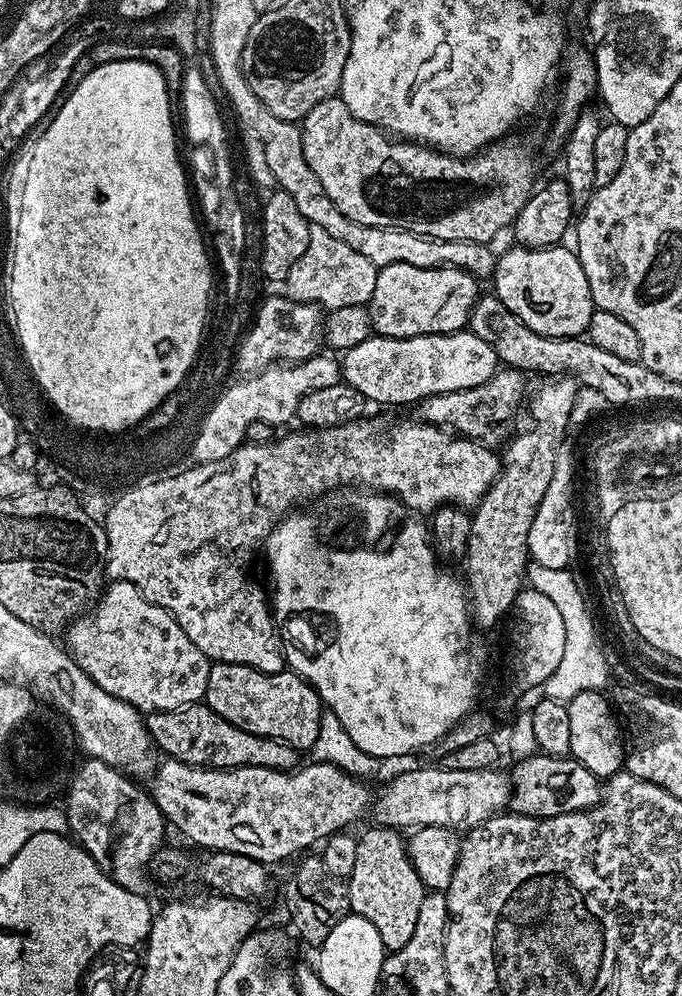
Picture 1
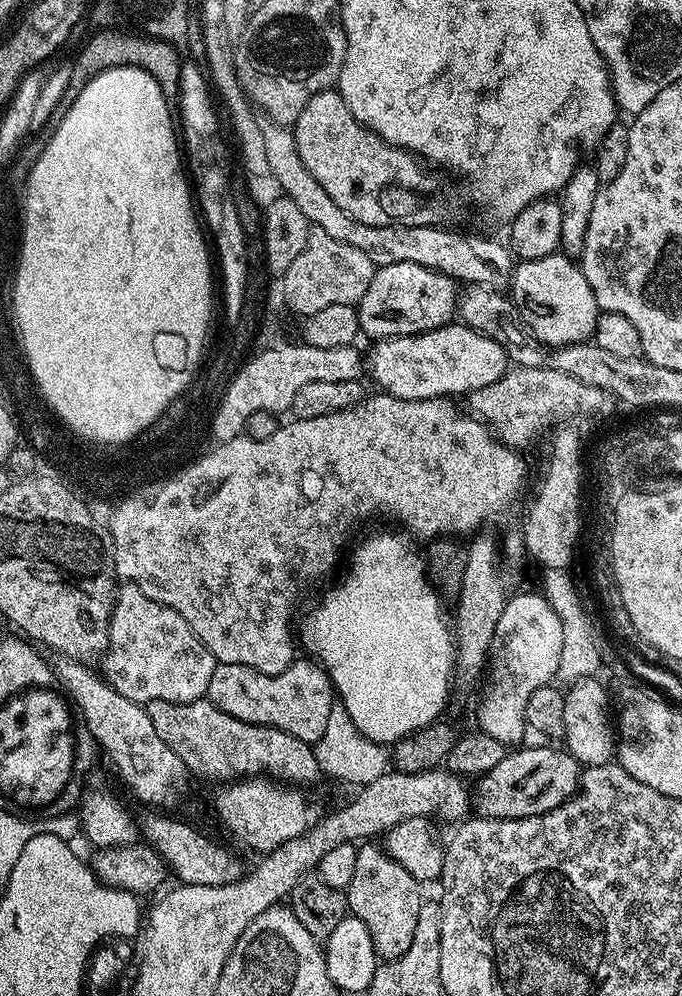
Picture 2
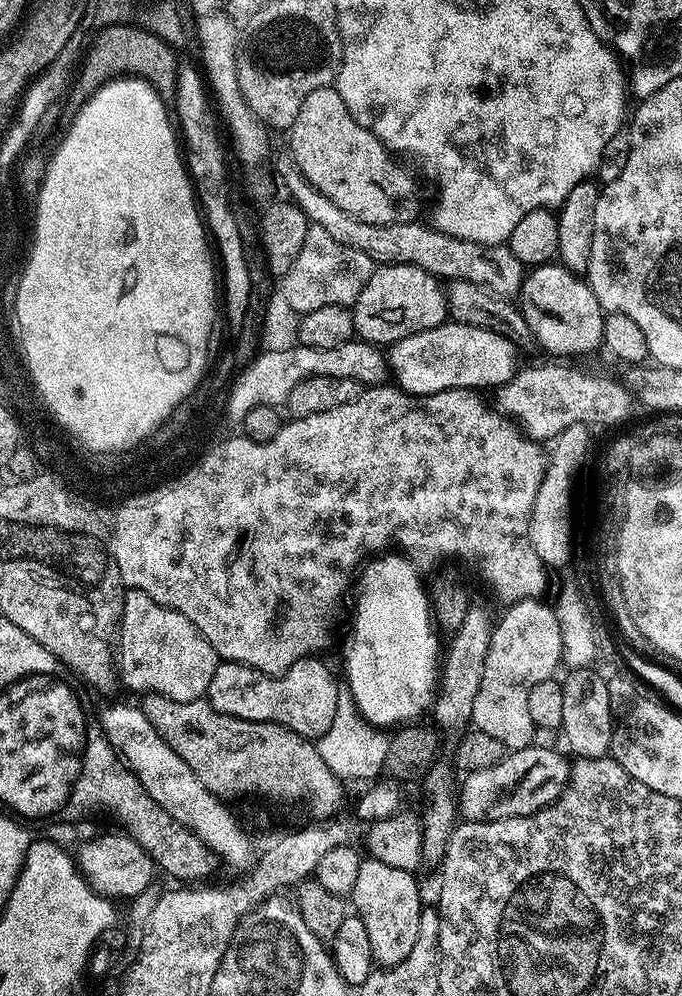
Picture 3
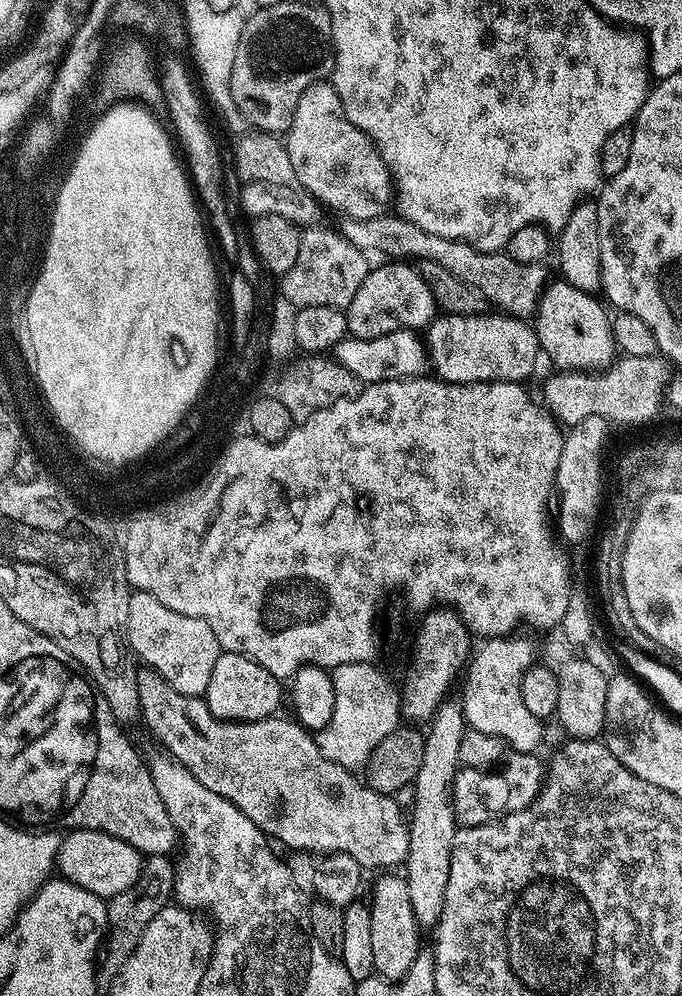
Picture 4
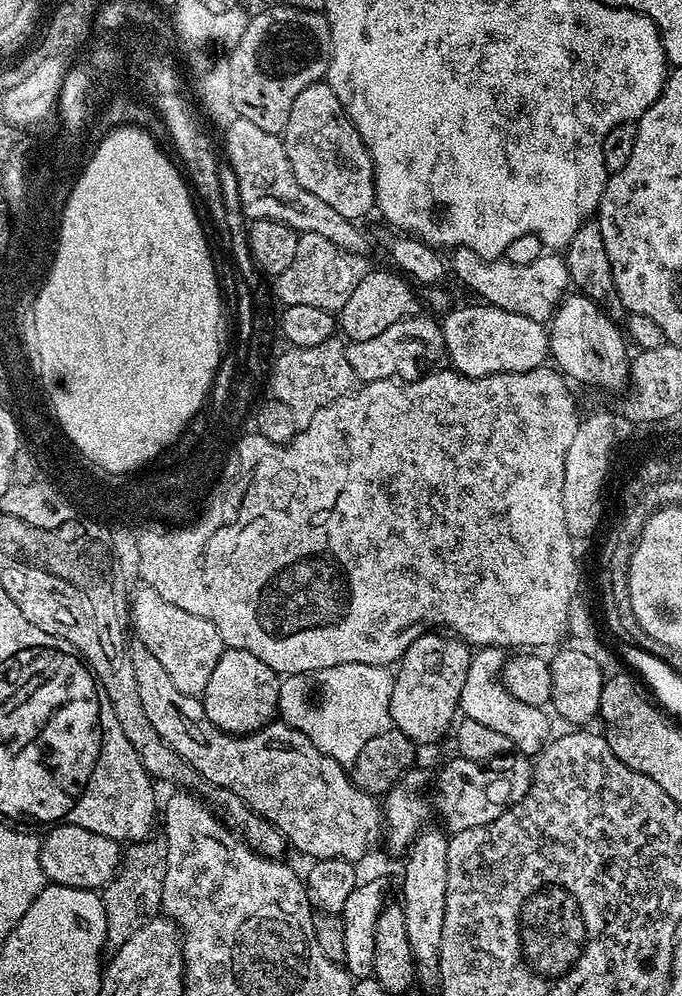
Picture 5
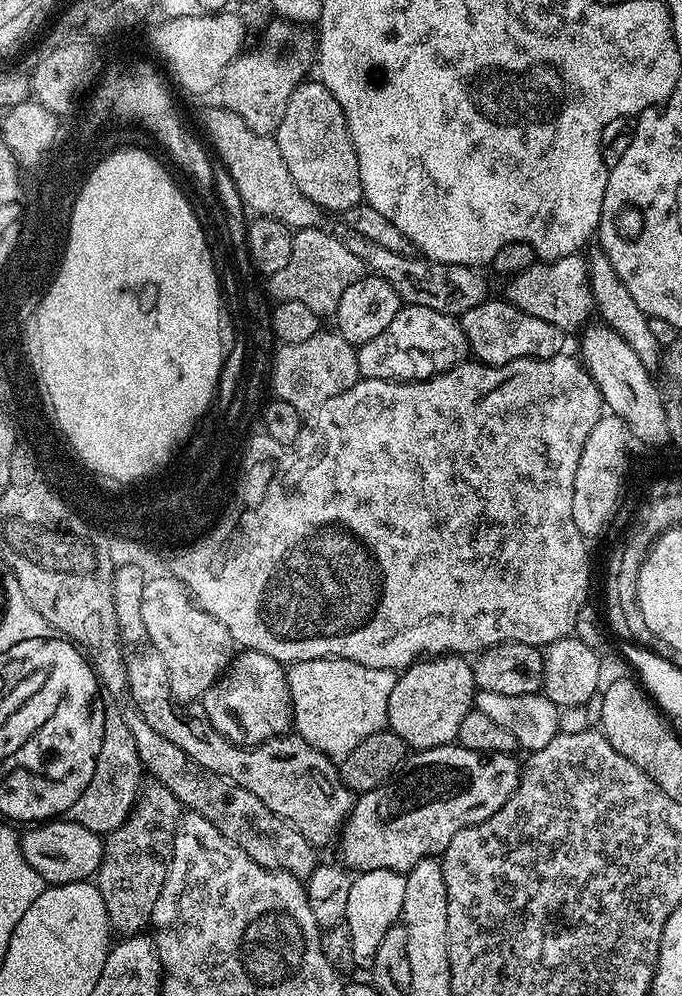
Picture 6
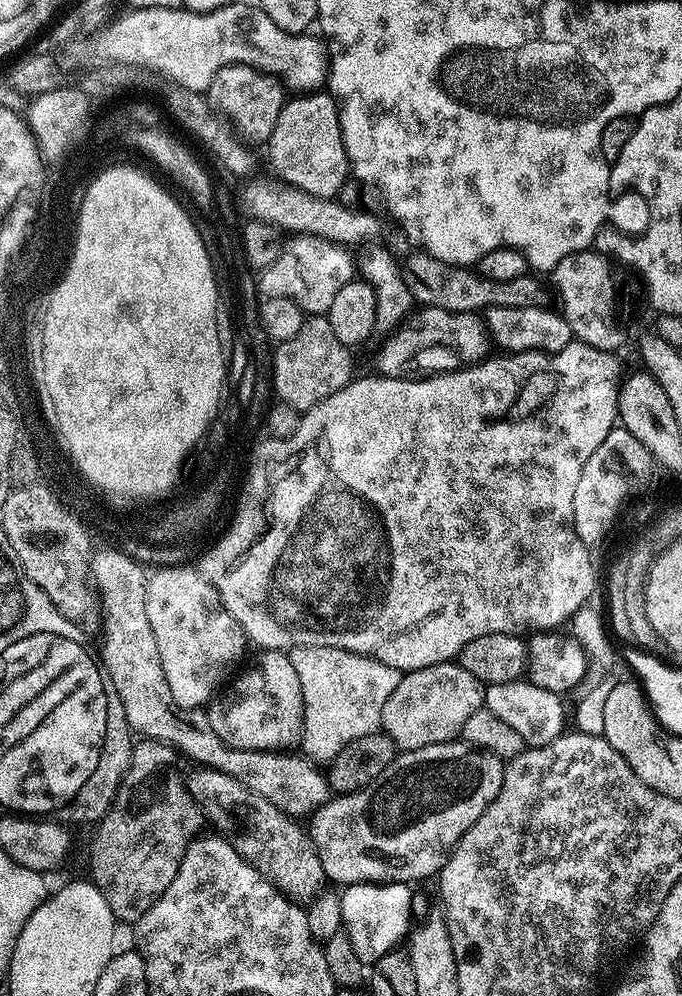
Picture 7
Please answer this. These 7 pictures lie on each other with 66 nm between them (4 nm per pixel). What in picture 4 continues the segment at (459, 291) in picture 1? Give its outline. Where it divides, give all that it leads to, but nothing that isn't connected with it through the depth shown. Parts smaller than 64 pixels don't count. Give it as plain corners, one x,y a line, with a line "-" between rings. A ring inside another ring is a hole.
384,262
381,268
373,267
367,274
358,294
348,304
348,335
358,338
382,338
382,334
394,334
394,330
411,328
427,329
436,319
438,307
431,286
408,262

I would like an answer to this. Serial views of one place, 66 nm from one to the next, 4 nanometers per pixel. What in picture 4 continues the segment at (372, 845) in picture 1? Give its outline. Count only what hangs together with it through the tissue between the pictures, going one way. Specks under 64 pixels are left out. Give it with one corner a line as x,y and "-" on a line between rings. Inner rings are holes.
380,874
376,885
372,888
372,900
367,901
370,914
368,927
368,944
374,946
372,966
375,975
385,980
401,980
414,966
414,958
422,950
420,935
422,929
414,918
414,910
410,906
410,890
406,886
403,875
-
396,875
396,876
392,876

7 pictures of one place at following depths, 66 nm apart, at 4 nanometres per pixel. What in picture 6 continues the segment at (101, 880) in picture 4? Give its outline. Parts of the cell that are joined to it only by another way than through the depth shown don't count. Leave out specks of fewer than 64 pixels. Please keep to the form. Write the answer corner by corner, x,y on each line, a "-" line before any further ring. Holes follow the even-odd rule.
49,820
29,827
20,836
20,848
26,862
44,879
45,885
79,884
95,877
104,857
104,840
101,833
91,832
86,826
69,820

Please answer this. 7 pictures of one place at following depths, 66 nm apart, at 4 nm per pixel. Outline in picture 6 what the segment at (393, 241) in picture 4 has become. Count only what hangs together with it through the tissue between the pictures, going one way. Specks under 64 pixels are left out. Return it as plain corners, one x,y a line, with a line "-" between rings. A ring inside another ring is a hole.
581,253
567,255
556,261
537,260
505,284
504,298
508,303
561,330
576,327
579,329
593,317
593,296
588,282
587,259

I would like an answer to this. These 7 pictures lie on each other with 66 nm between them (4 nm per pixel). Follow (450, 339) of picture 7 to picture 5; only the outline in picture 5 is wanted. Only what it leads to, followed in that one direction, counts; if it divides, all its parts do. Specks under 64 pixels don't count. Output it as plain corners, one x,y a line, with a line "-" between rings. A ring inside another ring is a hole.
425,314
407,316
404,320
394,322
394,326
382,330
374,338
366,338
366,342
351,341
346,347
346,356
350,360
357,381
397,380
407,382
419,380
427,376
433,369
436,359
445,355
444,329

